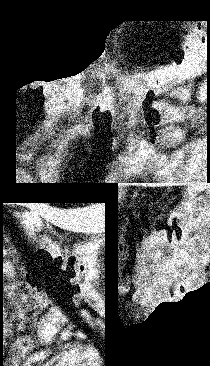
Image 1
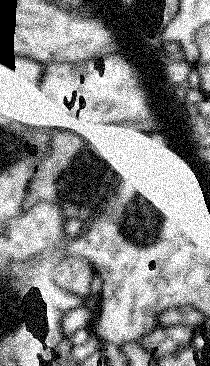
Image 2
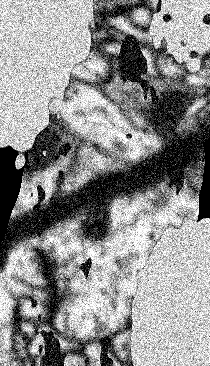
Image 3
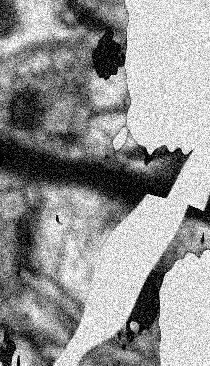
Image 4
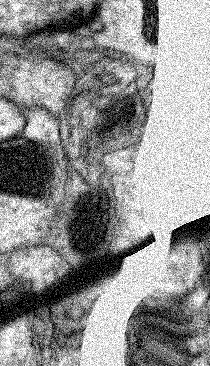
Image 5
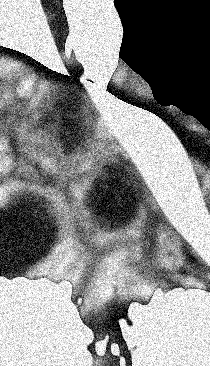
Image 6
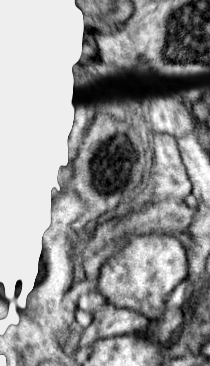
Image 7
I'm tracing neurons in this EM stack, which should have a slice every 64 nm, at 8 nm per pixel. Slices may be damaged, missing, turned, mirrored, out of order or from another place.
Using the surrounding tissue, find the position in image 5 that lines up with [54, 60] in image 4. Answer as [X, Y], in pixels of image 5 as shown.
[104, 66]

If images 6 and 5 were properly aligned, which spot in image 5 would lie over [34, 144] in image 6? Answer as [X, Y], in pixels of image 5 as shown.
[80, 116]

